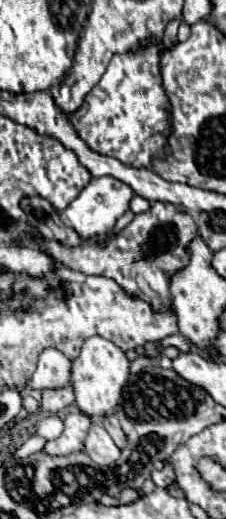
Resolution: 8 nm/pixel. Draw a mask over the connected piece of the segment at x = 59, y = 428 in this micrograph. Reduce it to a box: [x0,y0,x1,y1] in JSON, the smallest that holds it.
[35,415,63,439]

